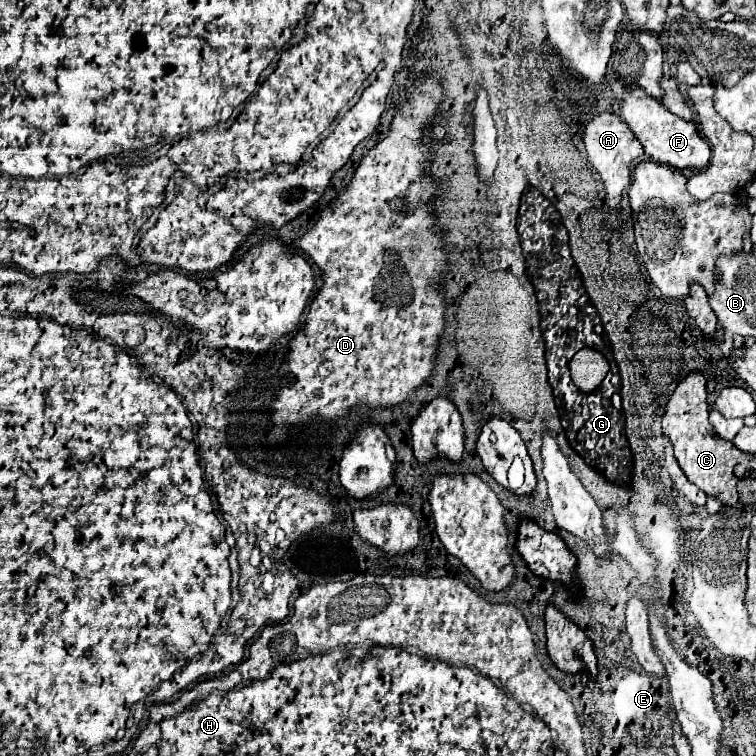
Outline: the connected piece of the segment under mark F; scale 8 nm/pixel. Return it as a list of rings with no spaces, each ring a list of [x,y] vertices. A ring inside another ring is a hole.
[[[641,87],[625,89],[623,105],[619,111],[621,111],[621,117],[625,119],[625,123],[635,133],[635,137],[641,141],[645,153],[653,161],[675,167],[675,169],[705,169],[709,165],[711,149],[705,143],[705,139],[699,135],[697,125],[691,121],[685,121],[681,117],[675,117],[657,99],[649,97]]]

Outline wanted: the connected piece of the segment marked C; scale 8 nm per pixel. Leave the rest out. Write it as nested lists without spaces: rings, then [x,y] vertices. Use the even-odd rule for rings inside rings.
[[[699,373],[687,375],[675,389],[667,411],[663,415],[663,427],[667,429],[667,437],[671,439],[675,447],[675,457],[685,471],[687,479],[691,479],[701,491],[705,491],[709,497],[715,497],[721,501],[721,505],[729,507],[741,507],[737,497],[737,481],[735,465],[741,461],[743,451],[739,451],[731,441],[721,439],[715,429],[709,423],[709,405],[707,405],[707,393],[705,393],[705,377]]]

